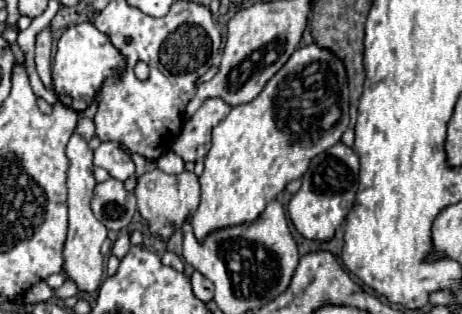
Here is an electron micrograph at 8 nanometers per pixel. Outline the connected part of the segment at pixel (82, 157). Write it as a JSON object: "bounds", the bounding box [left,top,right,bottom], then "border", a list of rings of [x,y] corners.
{"bounds":[64,135,108,293],"border":[[[72,135],[70,143],[66,147],[66,157],[70,161],[68,169],[68,213],[70,213],[70,225],[68,225],[68,239],[64,245],[64,271],[68,277],[78,285],[80,291],[92,293],[98,289],[104,269],[104,259],[100,255],[100,247],[106,239],[108,229],[94,217],[90,201],[92,191],[96,187],[94,179],[94,165],[92,165],[92,151],[88,149],[88,143],[80,135]]]}

